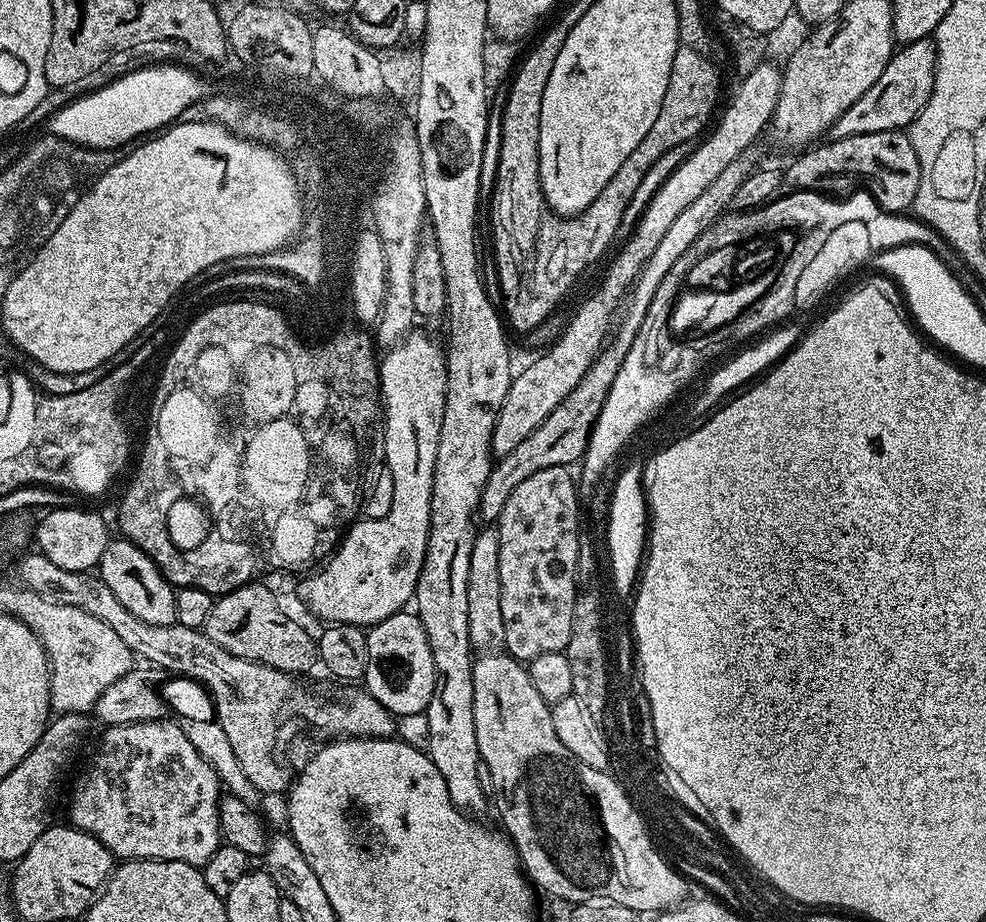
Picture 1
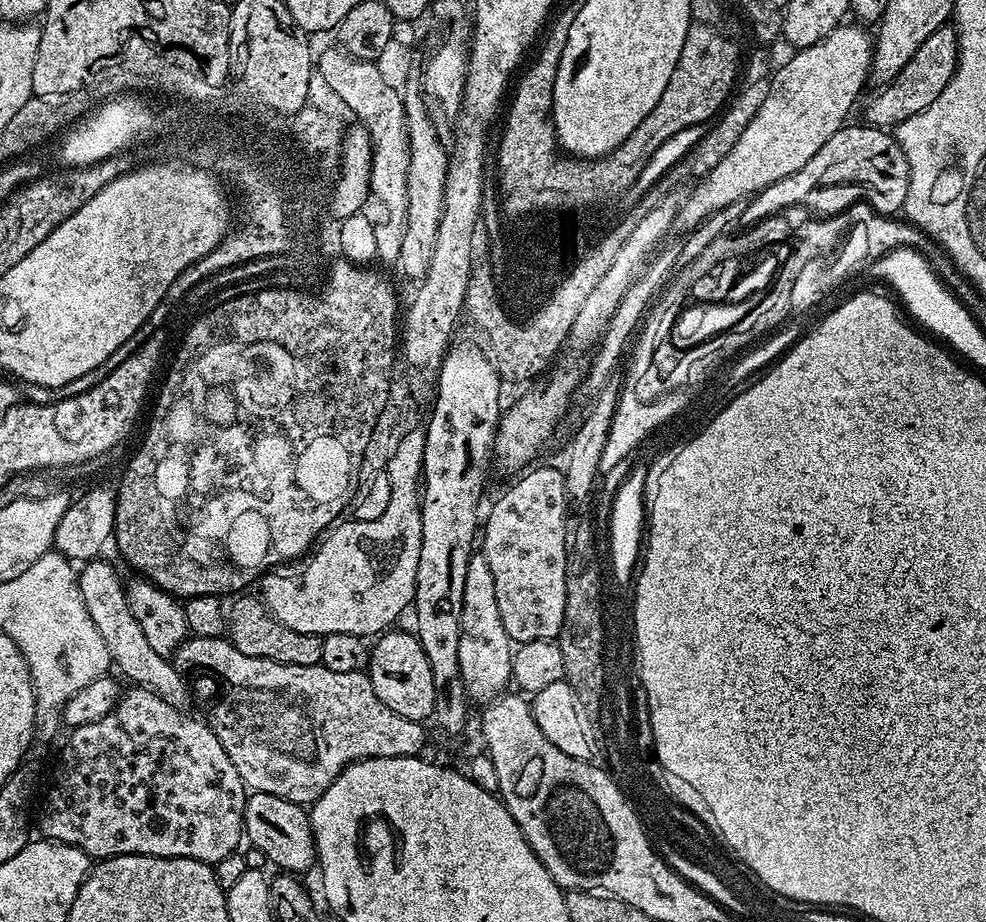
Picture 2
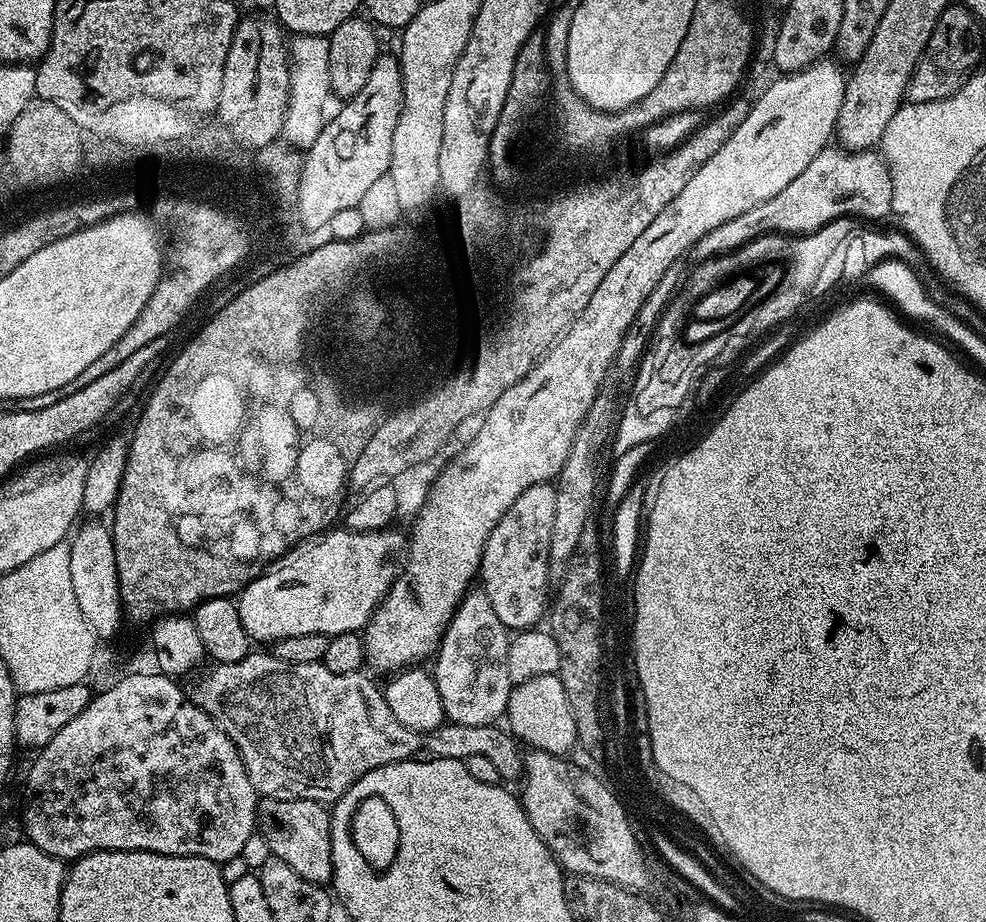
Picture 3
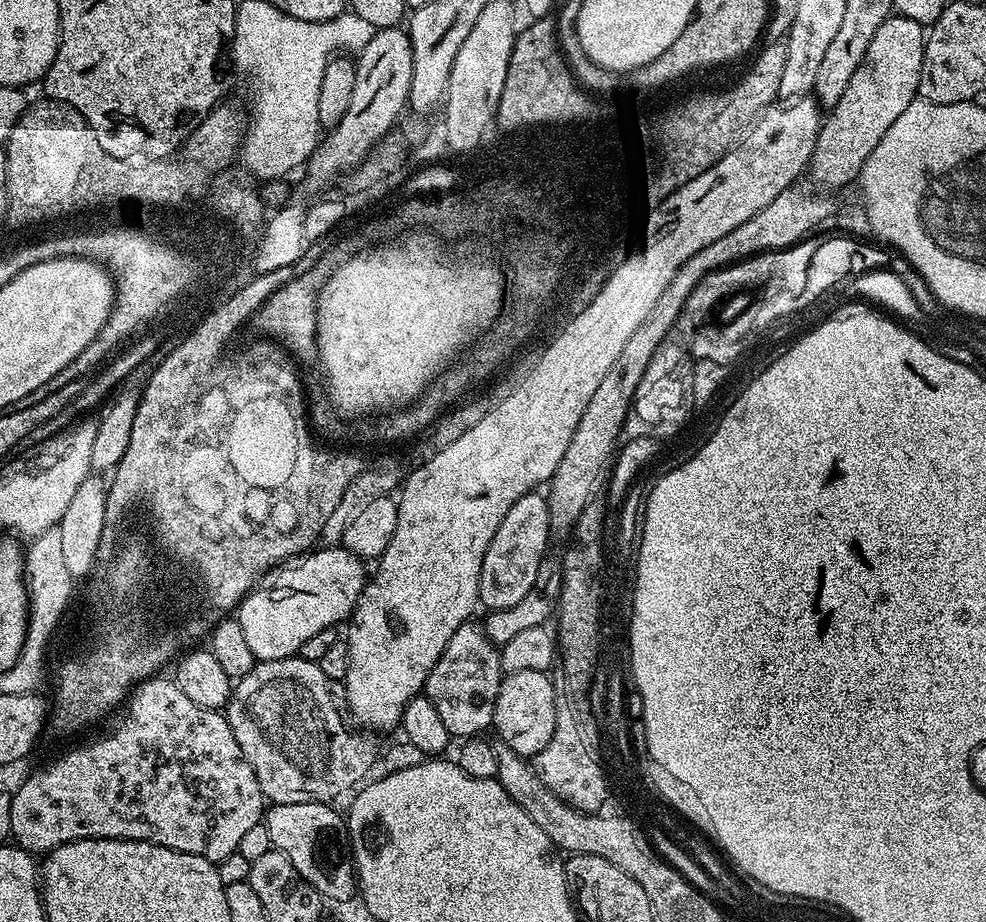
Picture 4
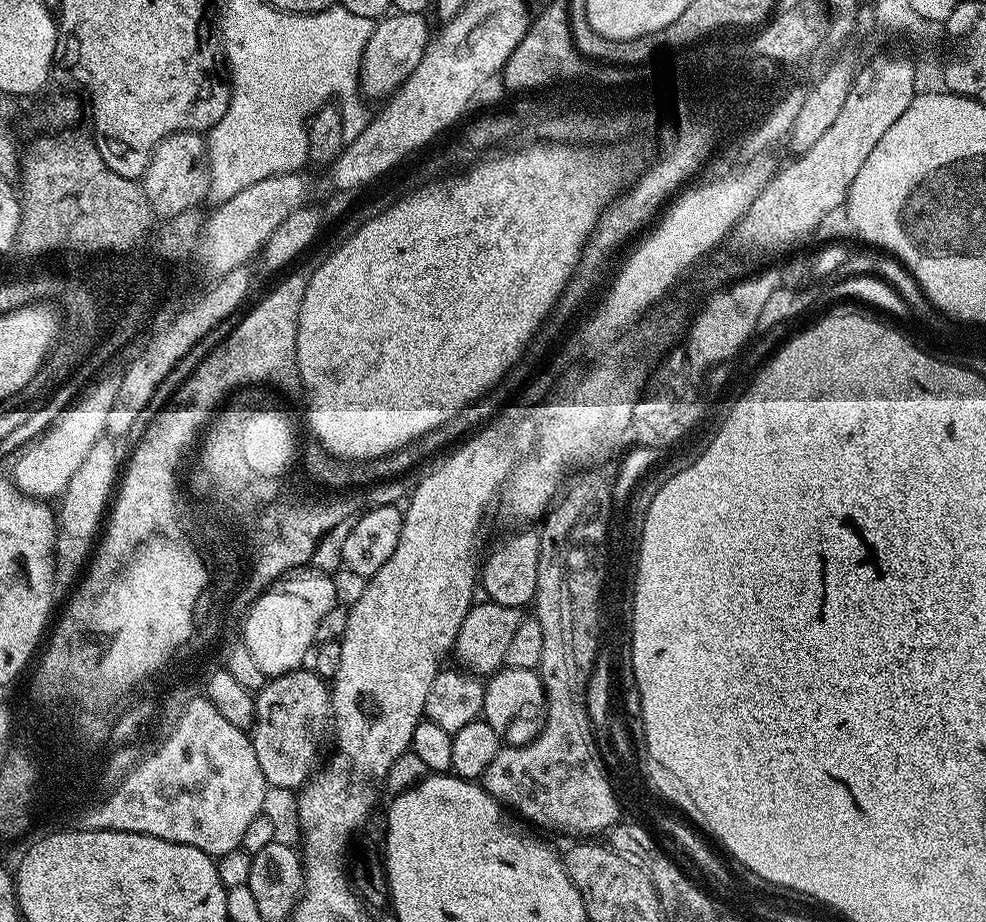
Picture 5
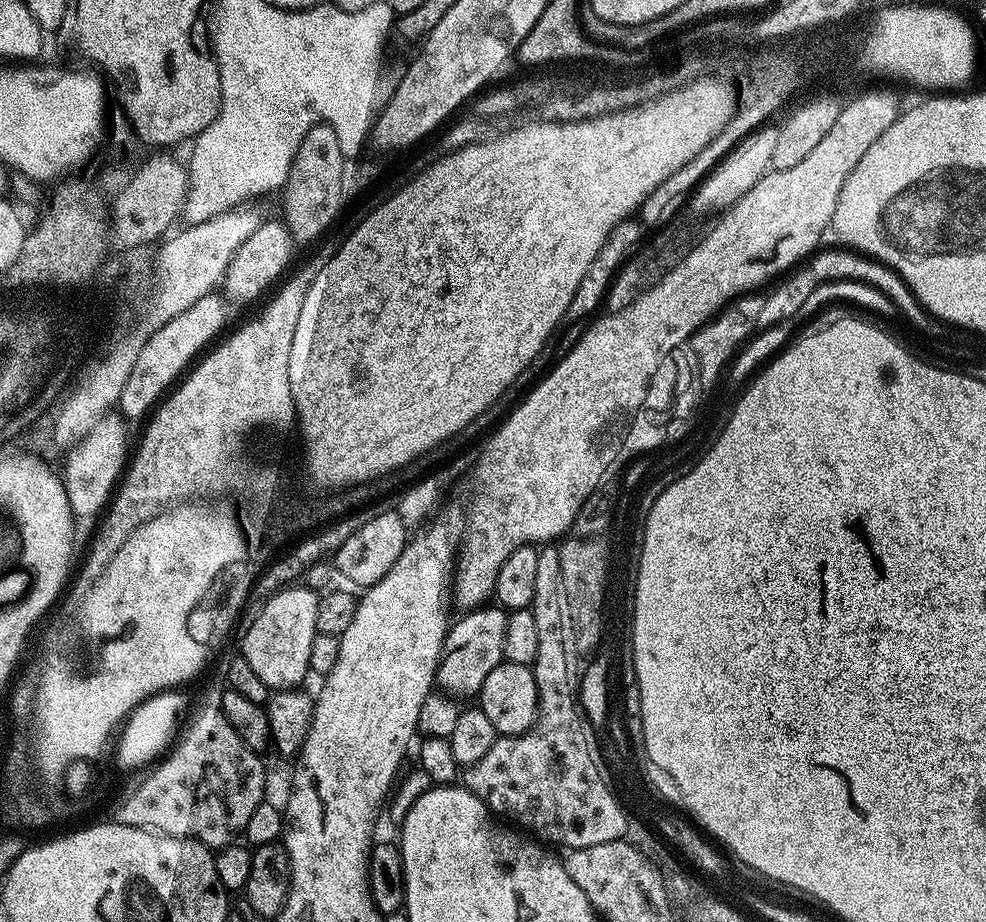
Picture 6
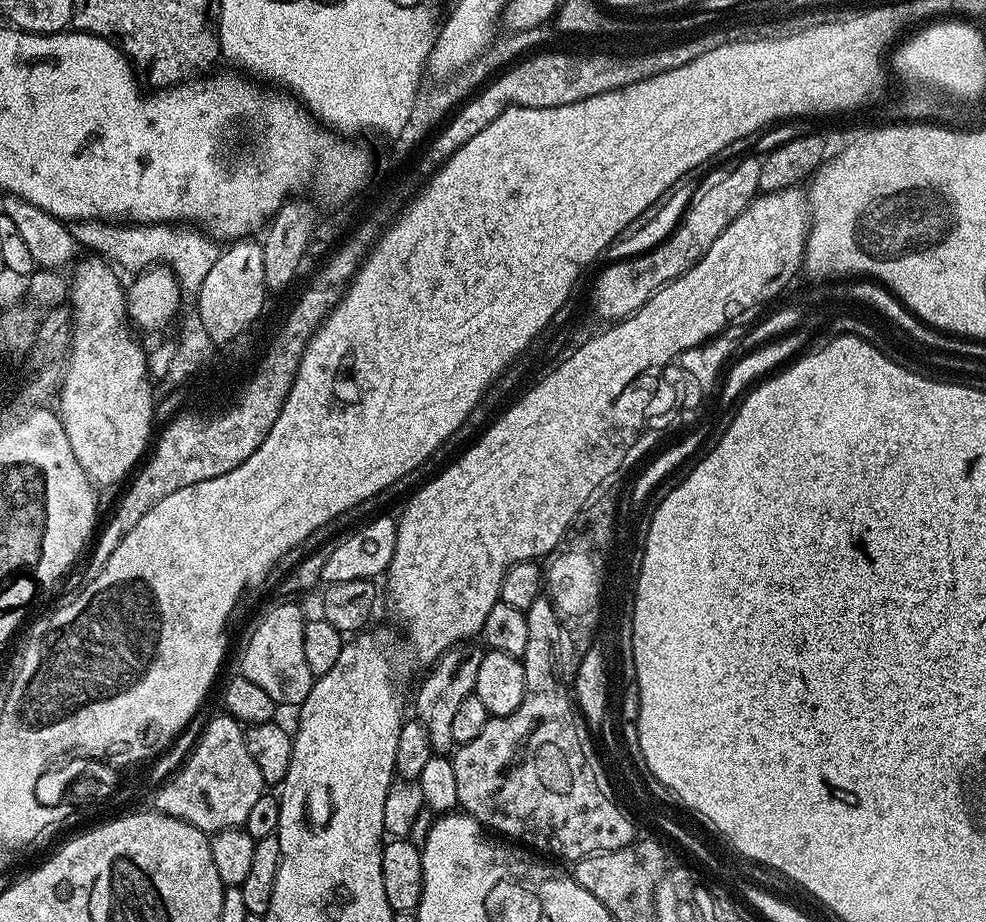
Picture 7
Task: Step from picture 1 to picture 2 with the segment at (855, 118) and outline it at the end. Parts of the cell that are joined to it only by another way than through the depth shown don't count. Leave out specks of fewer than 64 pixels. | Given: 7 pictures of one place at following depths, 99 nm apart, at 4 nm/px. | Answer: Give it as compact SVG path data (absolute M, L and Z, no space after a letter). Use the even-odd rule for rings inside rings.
M947 24L932 31L929 38L919 46L917 53L906 66L888 84L883 85L866 108L865 121L873 127L894 128L898 124L913 117L922 109L930 106L938 94L949 84L950 78L956 72L959 61L959 44L956 29Z

